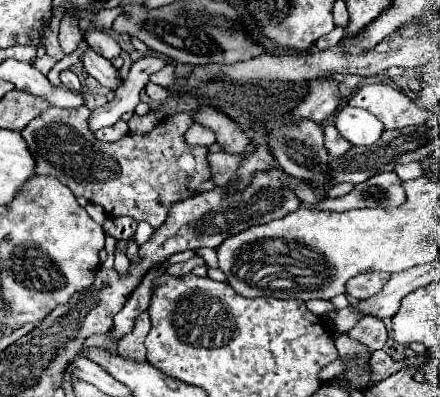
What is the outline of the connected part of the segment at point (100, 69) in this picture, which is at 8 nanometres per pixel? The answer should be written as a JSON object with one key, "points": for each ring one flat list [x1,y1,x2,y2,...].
{"points":[[87,50,83,54,83,64,87,74,91,74,107,90,117,92,123,86,123,80,119,78,119,70,109,60,103,60,103,56,99,56,97,52]]}

